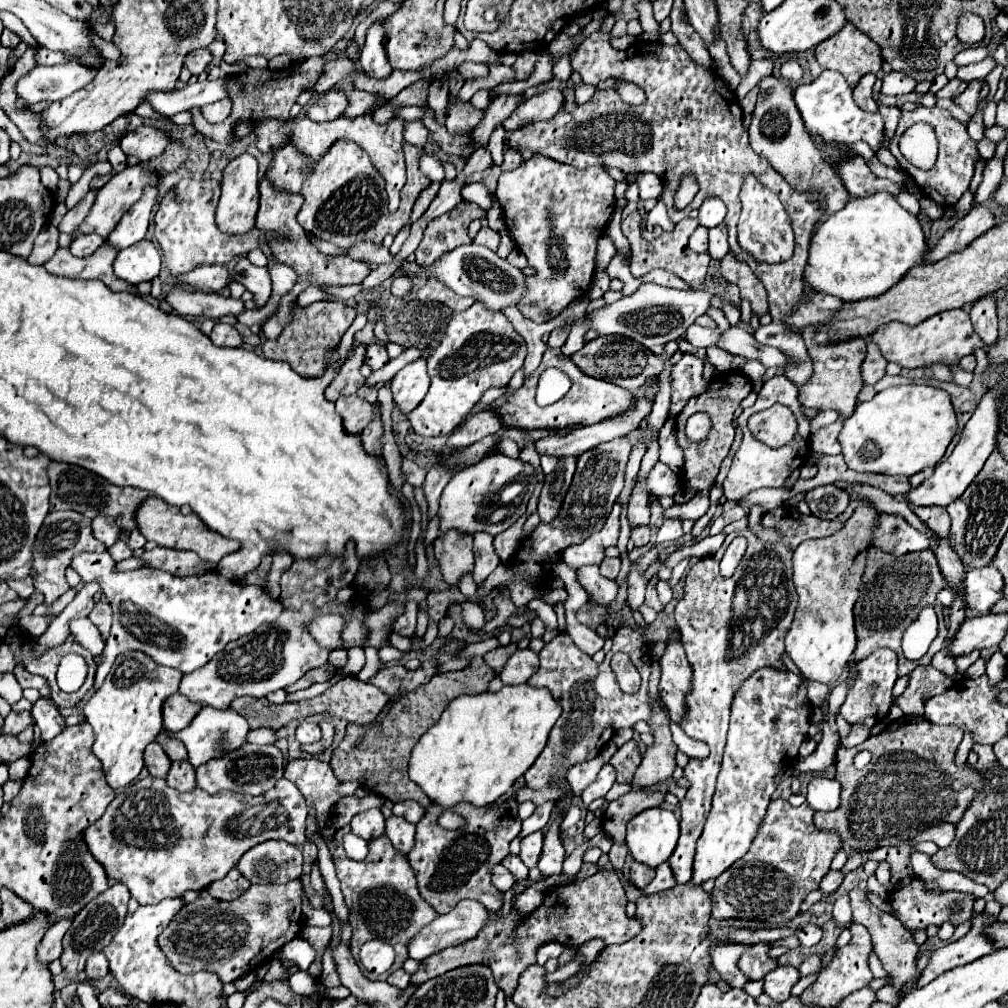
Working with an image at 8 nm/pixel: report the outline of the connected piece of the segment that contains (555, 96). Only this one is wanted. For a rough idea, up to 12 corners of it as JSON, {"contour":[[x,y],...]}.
{"contour":[[562,90],[524,100],[504,122],[506,132],[550,120],[564,104]]}

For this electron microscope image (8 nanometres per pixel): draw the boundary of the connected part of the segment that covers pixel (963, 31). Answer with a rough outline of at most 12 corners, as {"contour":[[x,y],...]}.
{"contour":[[962,14],[958,38],[976,44],[984,38],[982,18]]}

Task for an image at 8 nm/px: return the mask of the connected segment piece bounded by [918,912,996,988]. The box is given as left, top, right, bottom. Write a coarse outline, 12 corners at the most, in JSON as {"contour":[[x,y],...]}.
{"contour":[[988,912],[972,918],[966,936],[938,948],[918,988],[956,966],[994,952]]}

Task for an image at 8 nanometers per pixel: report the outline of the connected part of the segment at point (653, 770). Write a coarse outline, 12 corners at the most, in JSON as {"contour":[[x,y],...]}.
{"contour":[[652,662],[654,746],[634,774],[634,786],[668,780],[676,768],[668,716],[656,704],[660,664]]}

